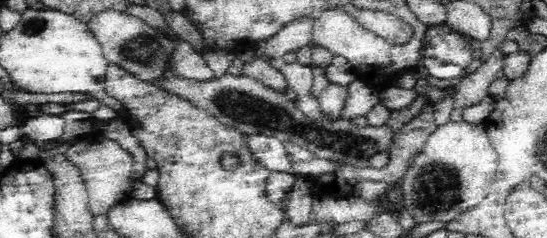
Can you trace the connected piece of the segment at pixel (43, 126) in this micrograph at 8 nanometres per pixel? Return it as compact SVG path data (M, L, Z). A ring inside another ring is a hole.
M50 113L29 116L29 119L20 123L19 126L22 129L24 139L35 140L47 145L63 135L65 121L63 113Z

